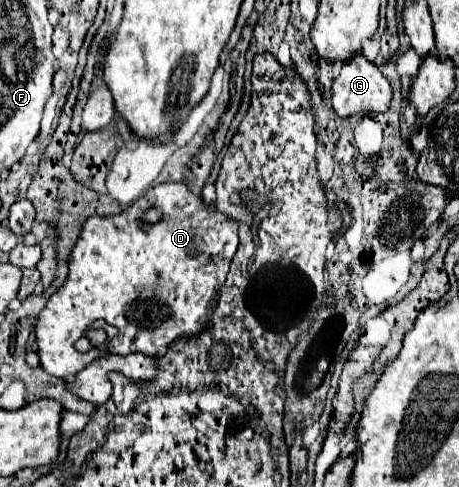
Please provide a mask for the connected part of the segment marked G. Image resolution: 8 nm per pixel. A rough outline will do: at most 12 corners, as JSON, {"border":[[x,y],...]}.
{"border":[[355,54],[333,82],[339,118],[387,112],[391,86]]}

